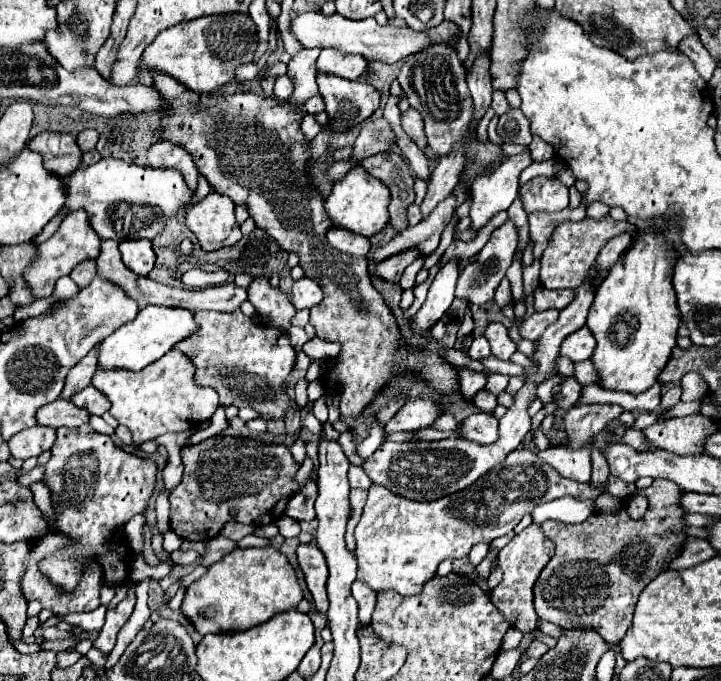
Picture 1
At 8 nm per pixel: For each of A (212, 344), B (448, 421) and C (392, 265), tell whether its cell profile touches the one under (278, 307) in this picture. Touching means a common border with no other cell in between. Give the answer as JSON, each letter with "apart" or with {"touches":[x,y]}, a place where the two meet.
{"A":{"touches":[277,328]},"B":"apart","C":"apart"}

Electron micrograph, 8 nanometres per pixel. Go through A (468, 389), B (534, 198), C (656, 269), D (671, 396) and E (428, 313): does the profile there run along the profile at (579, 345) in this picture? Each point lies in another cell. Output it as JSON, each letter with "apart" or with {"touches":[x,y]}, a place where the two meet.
{"A":"apart","B":"apart","C":{"touches":[595,340]},"D":"apart","E":"apart"}

